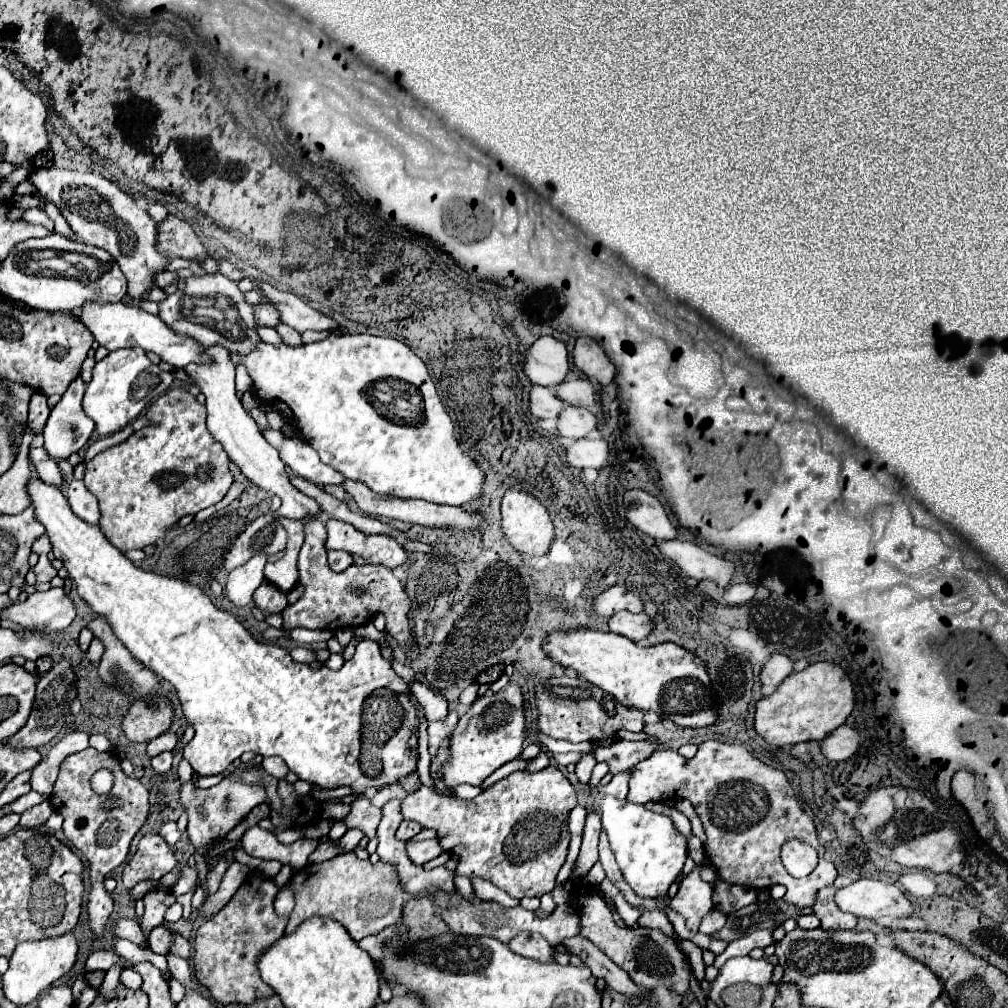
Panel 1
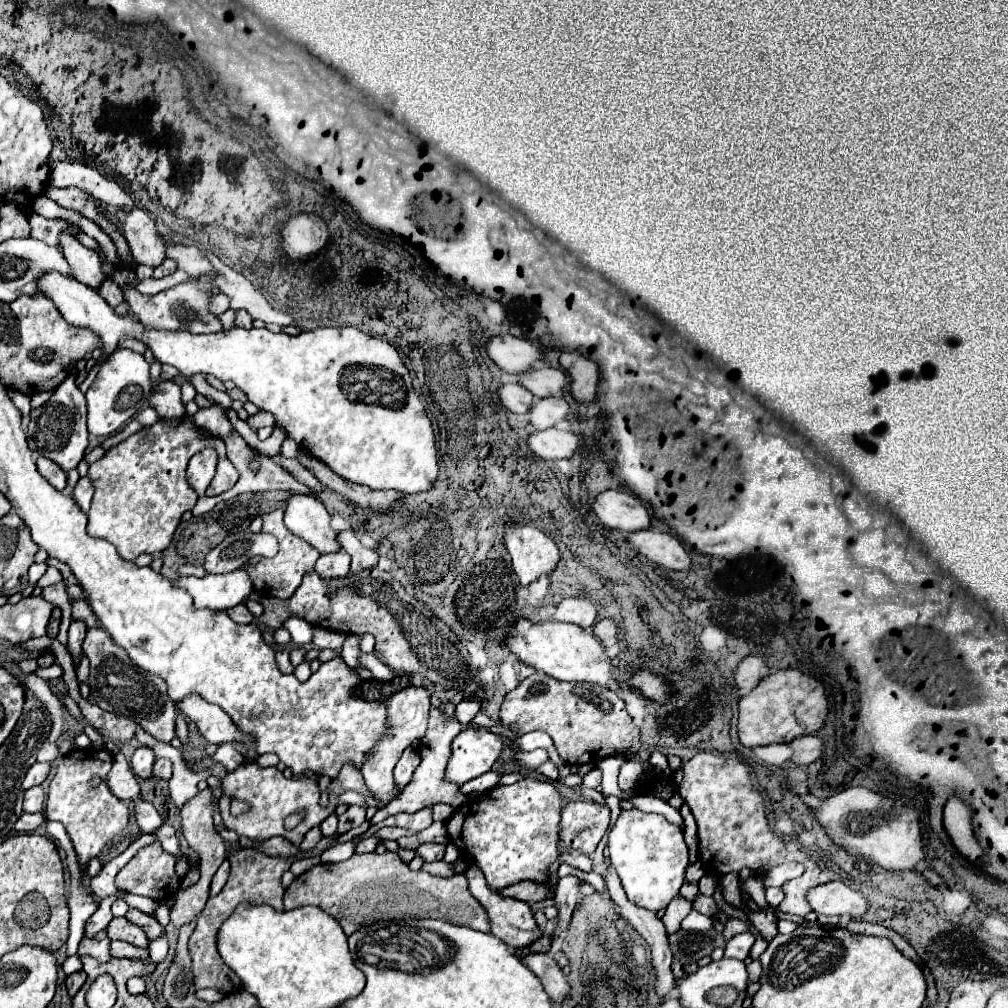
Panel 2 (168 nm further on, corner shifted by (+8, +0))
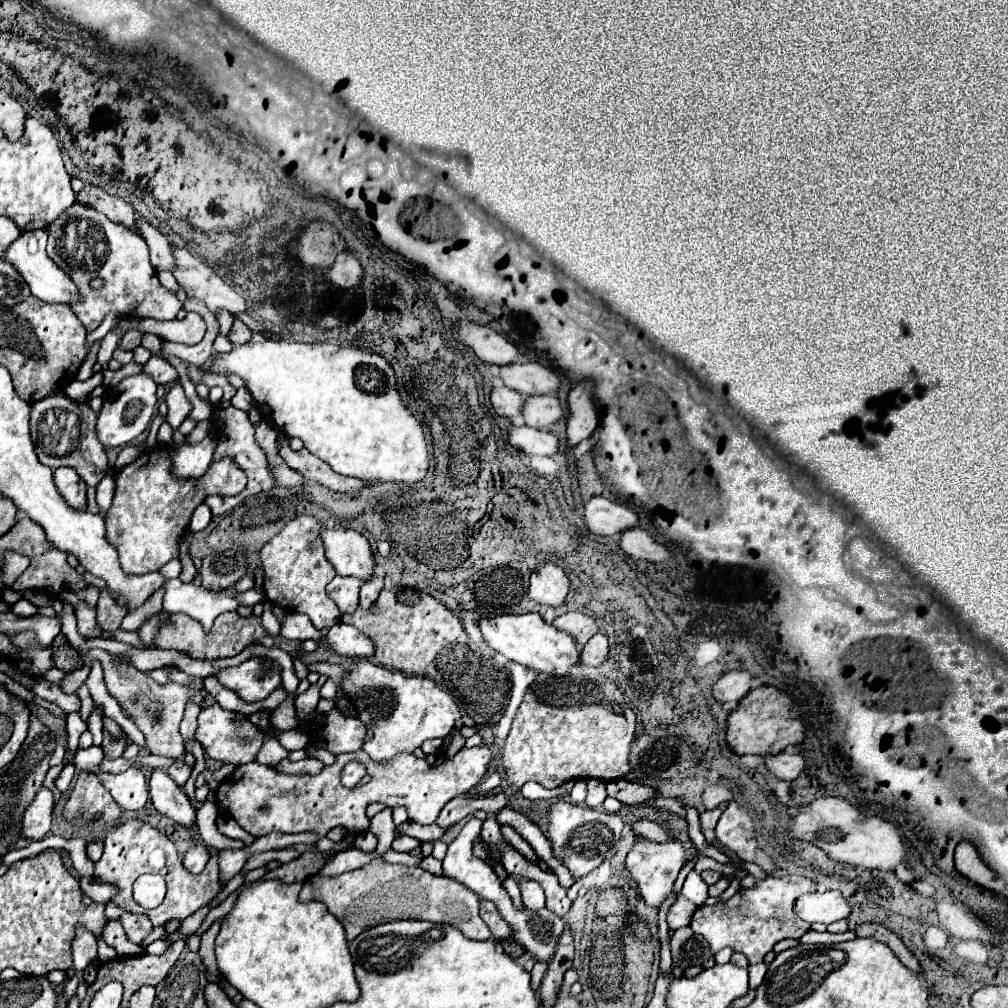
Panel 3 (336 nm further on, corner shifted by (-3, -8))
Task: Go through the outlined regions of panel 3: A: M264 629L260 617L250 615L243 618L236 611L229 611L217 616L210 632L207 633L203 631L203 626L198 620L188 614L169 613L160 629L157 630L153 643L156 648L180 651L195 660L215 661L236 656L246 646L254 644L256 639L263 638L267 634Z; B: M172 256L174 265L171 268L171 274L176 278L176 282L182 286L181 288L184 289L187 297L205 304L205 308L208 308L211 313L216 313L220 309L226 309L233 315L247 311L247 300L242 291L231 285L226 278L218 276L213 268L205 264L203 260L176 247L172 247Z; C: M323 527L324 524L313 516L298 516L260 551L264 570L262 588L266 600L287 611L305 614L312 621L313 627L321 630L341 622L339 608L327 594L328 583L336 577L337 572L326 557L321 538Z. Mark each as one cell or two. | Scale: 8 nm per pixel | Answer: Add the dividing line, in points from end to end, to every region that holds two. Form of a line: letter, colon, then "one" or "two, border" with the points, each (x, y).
A: one
B: one
C: one

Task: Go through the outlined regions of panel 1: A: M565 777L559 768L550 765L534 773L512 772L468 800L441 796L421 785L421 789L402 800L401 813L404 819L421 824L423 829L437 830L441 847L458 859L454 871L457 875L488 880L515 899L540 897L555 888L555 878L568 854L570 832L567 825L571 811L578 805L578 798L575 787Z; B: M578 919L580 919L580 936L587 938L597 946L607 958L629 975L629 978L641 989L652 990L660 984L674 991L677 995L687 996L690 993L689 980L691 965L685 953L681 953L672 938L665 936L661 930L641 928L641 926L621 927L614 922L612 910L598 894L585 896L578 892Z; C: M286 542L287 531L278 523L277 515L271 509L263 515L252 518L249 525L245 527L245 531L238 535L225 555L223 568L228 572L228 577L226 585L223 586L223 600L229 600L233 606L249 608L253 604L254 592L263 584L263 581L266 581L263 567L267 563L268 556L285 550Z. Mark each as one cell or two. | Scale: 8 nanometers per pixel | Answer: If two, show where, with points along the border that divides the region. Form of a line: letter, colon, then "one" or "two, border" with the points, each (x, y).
A: one
B: one
C: two, border (267, 556), (265, 554), (252, 555), (244, 563), (234, 567), (228, 573)

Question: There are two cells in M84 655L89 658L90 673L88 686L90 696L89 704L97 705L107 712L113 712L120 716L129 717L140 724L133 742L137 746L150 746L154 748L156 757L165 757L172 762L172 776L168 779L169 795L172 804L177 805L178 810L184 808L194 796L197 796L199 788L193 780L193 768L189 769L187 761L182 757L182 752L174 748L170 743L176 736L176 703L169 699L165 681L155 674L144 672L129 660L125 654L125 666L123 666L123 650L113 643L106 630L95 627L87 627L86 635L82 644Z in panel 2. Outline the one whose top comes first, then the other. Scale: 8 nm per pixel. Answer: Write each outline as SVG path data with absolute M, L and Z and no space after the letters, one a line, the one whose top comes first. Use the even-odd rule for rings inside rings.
M87 627L82 644L84 655L89 658L90 673L88 686L90 696L89 704L97 705L107 712L113 712L120 716L129 717L140 724L140 729L147 732L152 738L161 743L170 744L176 736L176 703L169 699L165 681L155 674L144 672L129 660L125 654L125 666L123 666L123 650L113 643L106 630L95 627Z
M139 729L134 739L137 746L150 746L154 748L156 757L165 757L172 762L172 776L168 779L169 795L172 804L177 805L178 810L184 808L194 796L197 796L199 788L193 780L193 768L189 769L187 761L182 757L182 752L171 744L161 743L160 740L152 738L149 733Z

